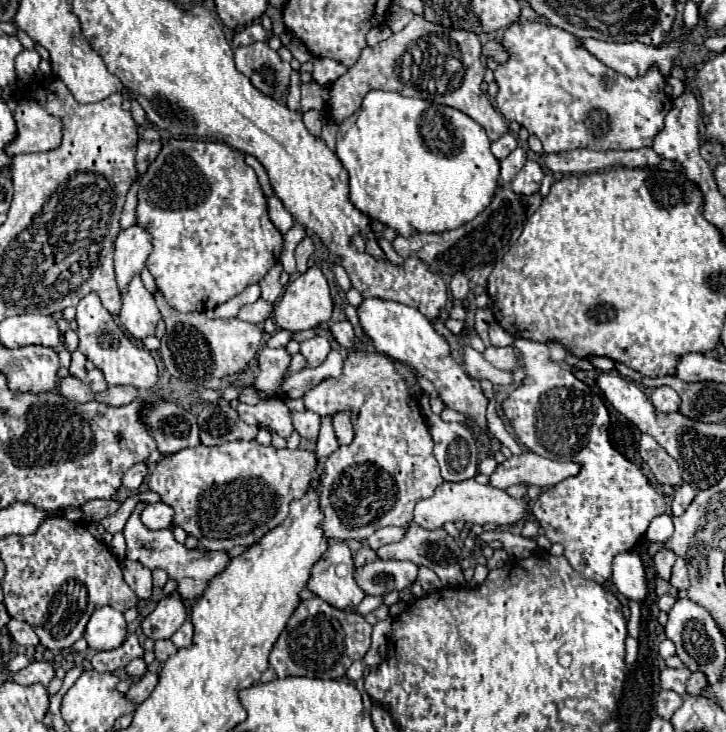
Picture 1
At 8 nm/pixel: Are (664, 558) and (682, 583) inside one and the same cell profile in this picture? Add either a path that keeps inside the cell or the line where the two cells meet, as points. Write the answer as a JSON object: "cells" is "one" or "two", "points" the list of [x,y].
{"cells":"two","points":[[669,582],[670,578],[672,577],[672,568],[674,567],[677,557]]}

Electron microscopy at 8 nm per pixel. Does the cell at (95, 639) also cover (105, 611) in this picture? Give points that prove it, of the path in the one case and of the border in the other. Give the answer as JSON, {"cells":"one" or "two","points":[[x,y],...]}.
{"cells":"one","points":[[102,636]]}

